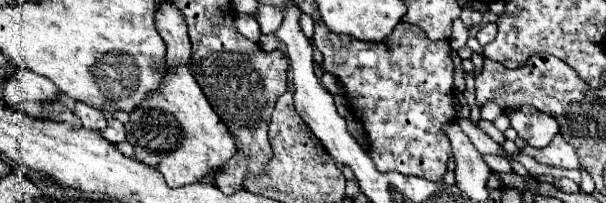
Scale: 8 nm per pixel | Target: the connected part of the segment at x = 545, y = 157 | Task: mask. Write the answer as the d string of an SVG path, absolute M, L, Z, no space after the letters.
M556 134L556 138L552 140L552 144L548 148L536 150L536 148L524 146L520 152L546 166L558 166L558 168L568 168L568 170L580 168L574 148L568 142L564 142L564 138L560 134Z

